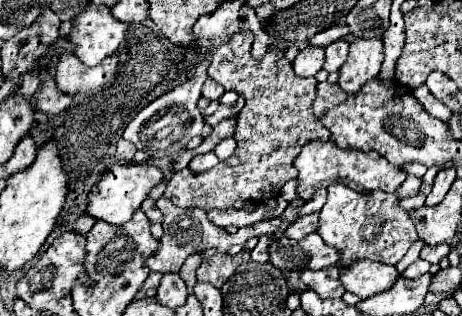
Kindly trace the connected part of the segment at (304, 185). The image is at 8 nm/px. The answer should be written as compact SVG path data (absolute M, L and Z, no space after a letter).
M311 141L311 143L307 143L293 165L299 171L297 193L305 201L309 201L317 189L329 187L335 181L345 183L347 187L351 187L355 191L379 189L385 193L393 193L407 177L407 173L403 173L403 167L389 165L389 161L385 157L381 157L379 153L375 153L375 151L365 153L365 151L357 151L357 149L339 149L335 145L335 141Z

